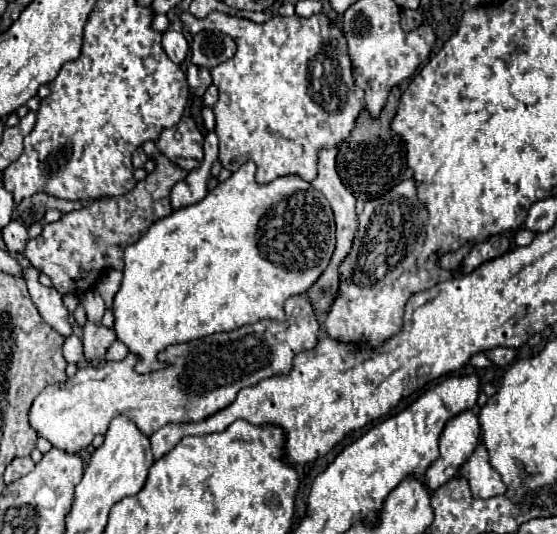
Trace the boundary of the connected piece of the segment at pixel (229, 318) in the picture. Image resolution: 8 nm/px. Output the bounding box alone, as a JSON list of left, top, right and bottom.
[114,161,336,373]

